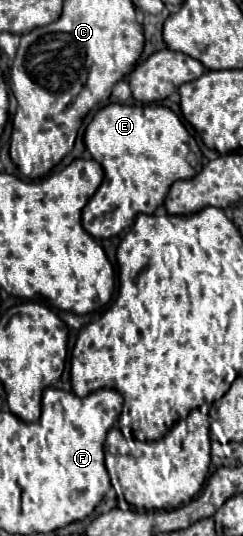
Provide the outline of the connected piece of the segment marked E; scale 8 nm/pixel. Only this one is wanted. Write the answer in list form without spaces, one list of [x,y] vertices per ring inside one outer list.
[[[118,105],[100,109],[84,133],[86,149],[104,169],[104,181],[82,209],[82,227],[94,239],[128,229],[136,215],[152,215],[164,203],[170,185],[202,171],[202,153],[183,121],[163,105]]]

